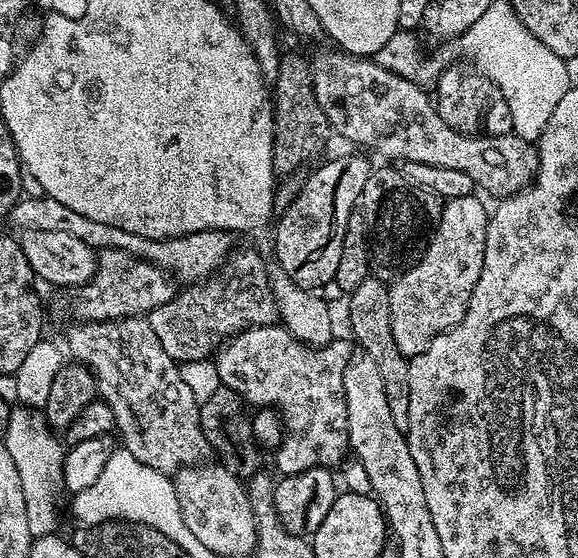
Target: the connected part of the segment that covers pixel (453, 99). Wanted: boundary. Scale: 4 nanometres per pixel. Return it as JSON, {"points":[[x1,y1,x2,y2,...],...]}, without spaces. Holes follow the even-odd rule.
{"points":[[451,66,448,70,446,67,434,83,433,101,441,120,462,134,476,135,481,127,488,134,508,133,511,130,511,113,505,104,505,96,501,96,499,89,478,70,463,66],[482,122,483,126,479,126]]}

